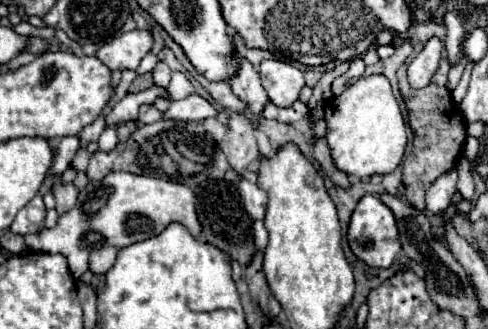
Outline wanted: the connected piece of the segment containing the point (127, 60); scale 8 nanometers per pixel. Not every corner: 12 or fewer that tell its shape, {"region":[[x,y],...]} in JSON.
{"region":[[131,30],[97,50],[111,70],[135,70],[153,46],[151,30]]}

